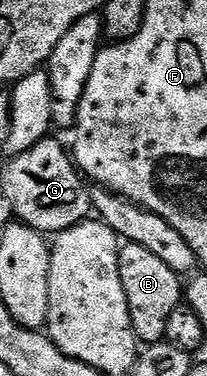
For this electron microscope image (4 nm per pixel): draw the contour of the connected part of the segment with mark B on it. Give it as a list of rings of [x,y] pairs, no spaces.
[[[124,243],[121,246],[118,269],[122,277],[122,289],[126,289],[126,305],[137,340],[144,345],[161,342],[166,333],[166,325],[170,322],[170,313],[174,313],[174,309],[178,309],[182,305],[181,276],[176,275],[174,269],[170,269],[170,265],[164,264],[159,257],[154,257],[154,253],[150,253],[150,249],[142,249],[142,245],[133,243]]]

